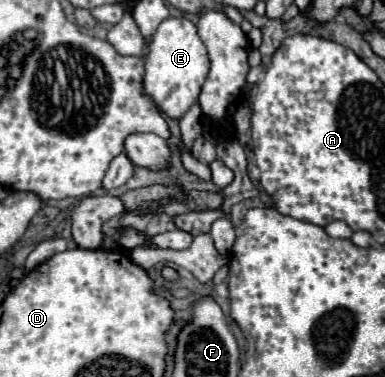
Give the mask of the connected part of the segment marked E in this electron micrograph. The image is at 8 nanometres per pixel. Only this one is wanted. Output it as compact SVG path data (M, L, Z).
M167 18L161 22L155 36L147 44L143 94L147 94L167 118L179 120L197 102L207 72L209 58L197 28L187 18Z

